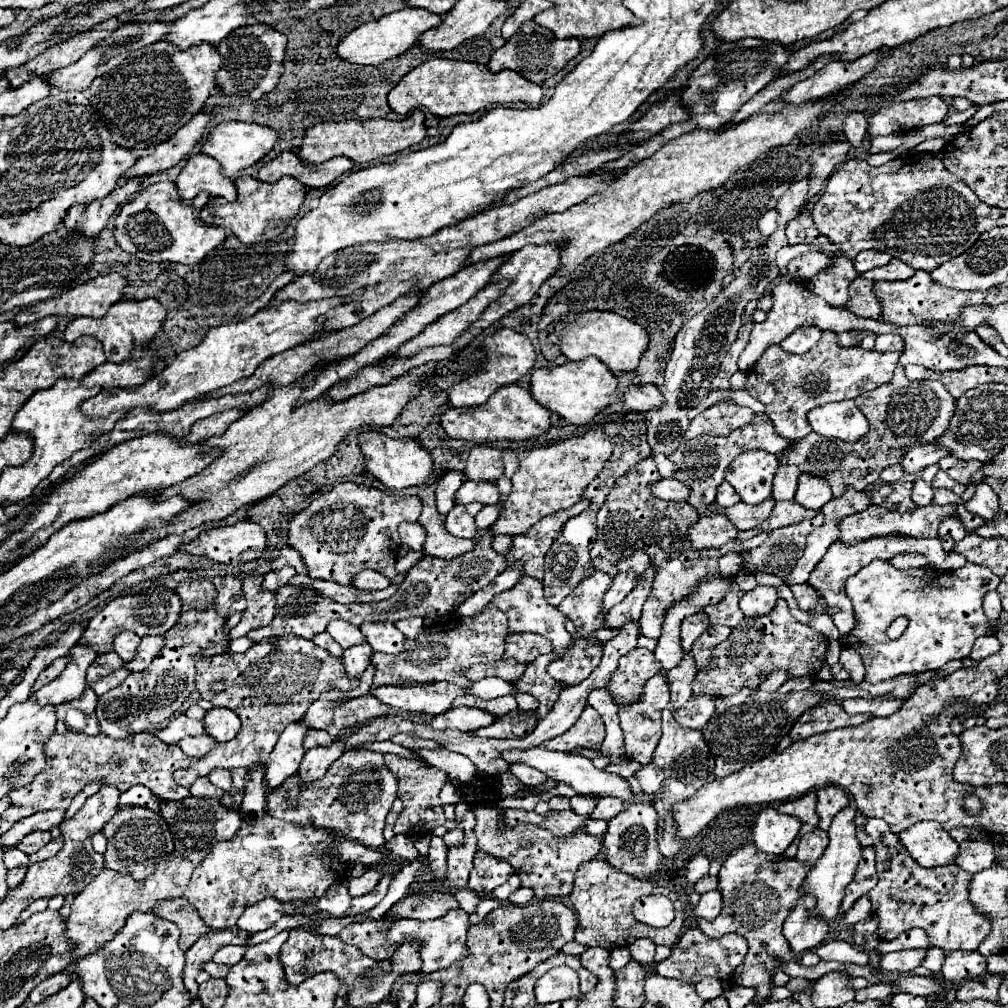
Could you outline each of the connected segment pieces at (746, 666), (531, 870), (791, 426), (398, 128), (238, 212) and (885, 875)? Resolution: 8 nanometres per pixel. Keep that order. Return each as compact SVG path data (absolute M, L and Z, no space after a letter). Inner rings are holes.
M779 599L775 609L759 619L743 619L733 633L715 647L713 651L713 669L699 671L693 681L695 695L735 695L745 683L755 675L769 677L777 669L789 673L789 677L813 677L825 665L827 637L809 625L797 623L787 609L785 599Z
M481 805L481 809L473 809L477 817L475 833L477 833L477 851L489 853L503 861L509 861L519 876L521 887L535 889L535 899L545 897L565 897L573 889L573 877L581 863L595 859L601 849L601 839L587 835L579 829L567 837L555 837L547 829L535 825L519 825L515 829L497 829L497 813Z
M823 331L821 341L803 355L785 353L779 345L769 345L757 363L747 371L747 391L751 397L767 407L769 419L775 425L775 433L785 439L807 437L813 429L807 421L807 413L813 407L855 399L863 391L871 391L891 381L901 353L879 353L863 347L839 347L837 333Z
M419 109L399 121L365 119L365 121L345 121L345 123L317 123L313 129L307 129L301 149L299 149L299 157L311 165L325 163L337 155L343 155L355 163L371 163L379 157L393 155L411 145L421 143L425 135L427 135L425 115Z
M245 175L245 177L239 177L235 185L237 185L237 201L221 203L219 197L213 197L203 207L199 217L209 225L219 225L233 231L233 235L239 237L239 241L243 243L263 243L283 233L289 225L289 219L297 215L305 199L305 187L301 185L301 181L293 177L285 177L279 183L271 185Z
M867 819L867 835L873 837L877 851L877 885L867 893L871 899L873 915L879 919L879 939L895 939L911 927L927 931L931 943L945 951L953 949L977 949L979 943L989 935L991 921L969 901L969 879L971 873L959 869L955 863L941 867L921 867L909 857L899 837L889 831L889 825L881 819Z

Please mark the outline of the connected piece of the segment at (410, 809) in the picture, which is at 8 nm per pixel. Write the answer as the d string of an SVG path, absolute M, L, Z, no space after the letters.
M383 755L385 765L393 775L399 779L399 799L403 801L403 811L399 813L399 819L395 823L397 835L409 835L419 837L425 833L431 833L435 827L445 825L447 829L455 827L455 821L447 821L443 815L443 805L439 801L439 791L447 783L447 773L431 767L431 765L419 765L417 761L403 759L397 755Z

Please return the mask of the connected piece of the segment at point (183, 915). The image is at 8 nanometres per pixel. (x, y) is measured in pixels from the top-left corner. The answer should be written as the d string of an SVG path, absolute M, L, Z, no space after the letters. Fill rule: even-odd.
M185 897L171 899L171 901L159 901L153 907L153 913L161 919L169 919L171 923L179 927L181 931L179 947L183 951L187 951L197 941L197 937L209 931L209 927L201 921L199 913L193 909L193 905L189 905L189 901L185 901Z

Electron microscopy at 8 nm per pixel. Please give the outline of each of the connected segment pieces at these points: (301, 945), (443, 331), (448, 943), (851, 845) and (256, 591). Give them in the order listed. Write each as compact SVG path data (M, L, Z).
M297 927L289 932L287 941L282 945L280 951L280 961L284 969L285 977L291 985L299 985L301 981L305 981L307 977L311 977L313 973L325 973L331 971L339 977L341 987L345 987L345 991L349 993L351 989L355 989L355 983L359 981L359 975L379 967L379 963L375 963L373 959L369 959L367 955L363 955L359 949L345 945L345 941L341 941L335 935L319 935L309 927Z
M509 279L491 281L491 283L485 285L485 289L481 289L481 293L477 293L477 297L473 297L469 303L465 303L463 307L459 307L459 309L455 309L455 311L449 311L449 313L445 313L443 317L439 317L437 321L429 323L417 337L409 339L409 341L407 341L405 345L401 345L395 353L391 353L391 355L387 355L385 359L381 359L381 361L379 361L379 367L381 367L381 369L387 369L387 365L393 365L393 361L397 361L397 359L415 357L415 355L417 355L421 349L425 349L425 347L433 347L433 345L453 345L453 341L455 341L457 337L461 337L461 335L469 329L469 325L473 325L473 323L481 317L481 313L483 313L491 303L495 303L495 301L503 295L503 291L505 291L509 285L511 285Z
M449 909L443 917L433 921L419 921L419 919L399 919L387 931L387 939L397 945L419 941L419 959L423 961L421 973L433 973L437 969L447 969L449 965L463 961L469 957L467 947L467 931L469 931L469 915L463 909Z
M845 807L845 809L841 809L841 813L837 813L837 817L833 817L833 823L827 831L829 839L831 839L829 847L825 849L825 853L817 861L817 865L809 871L809 875L805 877L803 887L801 887L801 897L805 897L805 895L815 897L815 907L809 911L811 917L821 919L825 923L833 923L839 919L843 893L845 893L847 885L851 883L853 873L855 873L855 865L859 863L859 857L861 857L861 845L855 837L855 821L853 821L855 813L857 811L853 807Z
M247 577L243 581L243 593L247 599L247 609L243 611L241 621L229 631L231 639L243 637L249 629L257 629L267 625L275 613L275 593L261 591L263 577Z

